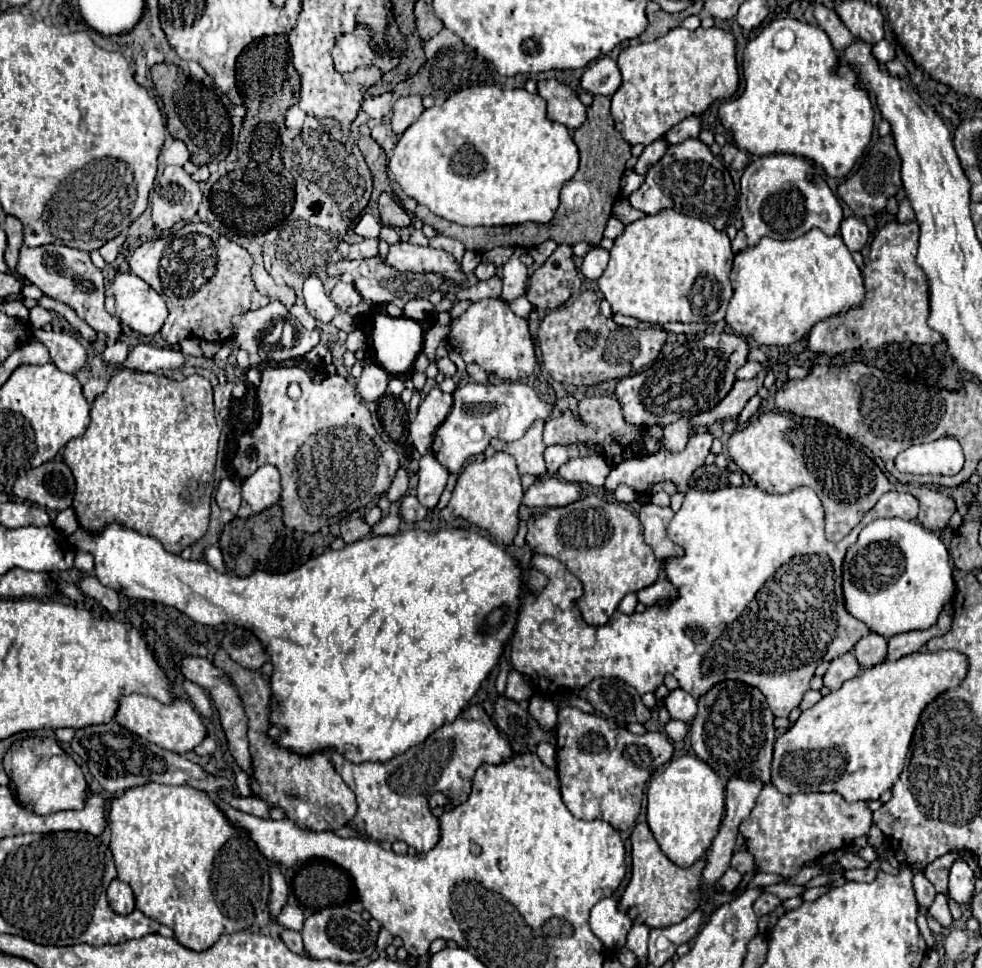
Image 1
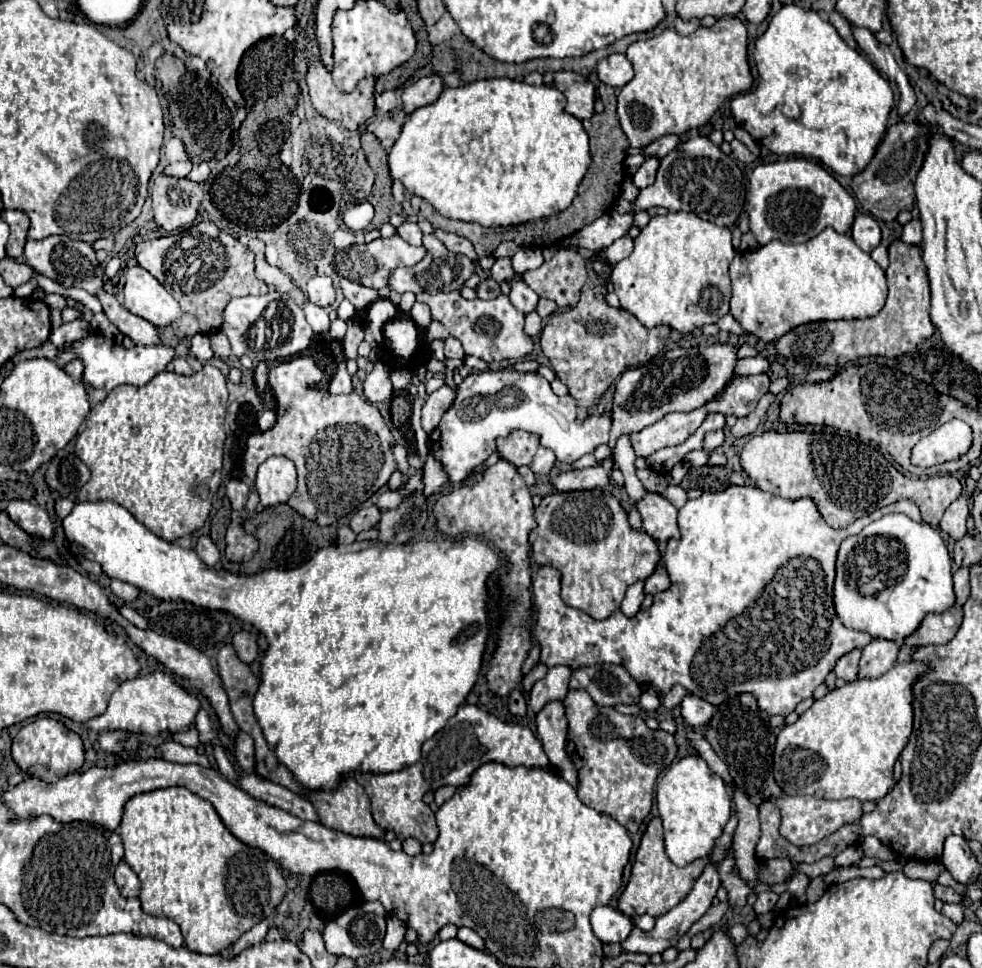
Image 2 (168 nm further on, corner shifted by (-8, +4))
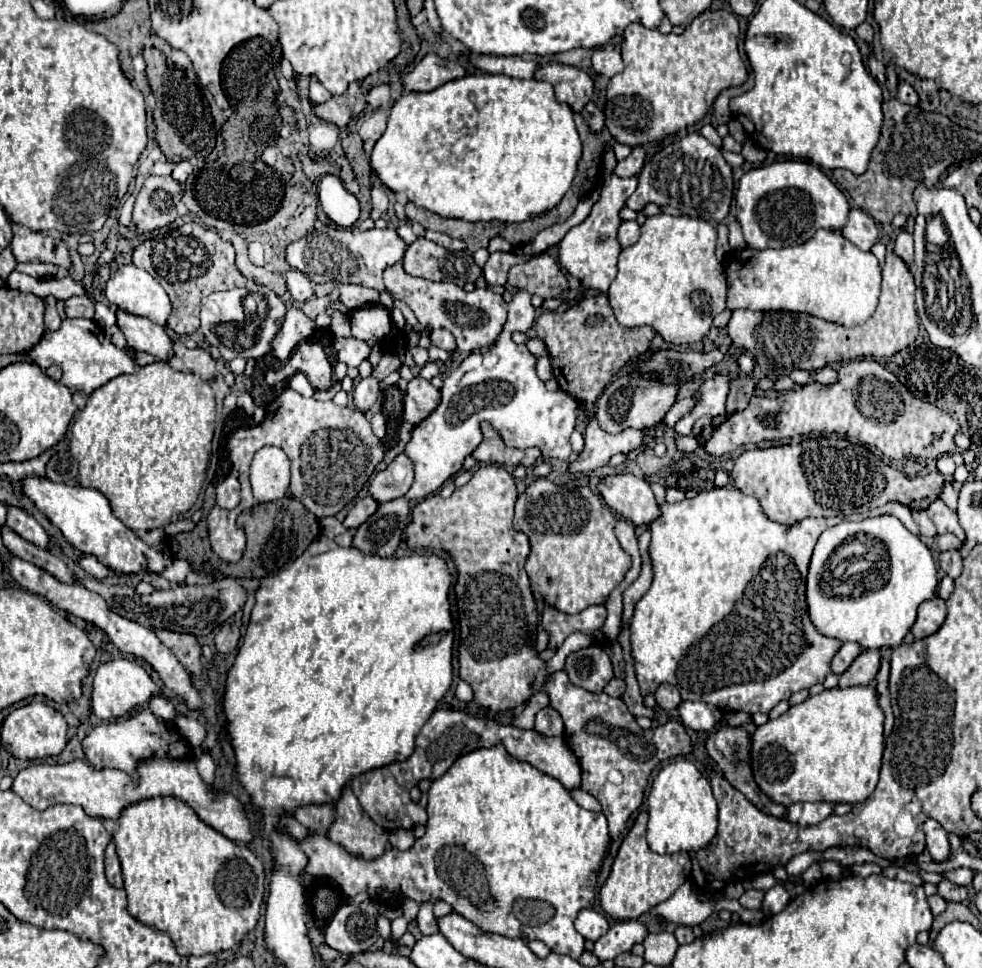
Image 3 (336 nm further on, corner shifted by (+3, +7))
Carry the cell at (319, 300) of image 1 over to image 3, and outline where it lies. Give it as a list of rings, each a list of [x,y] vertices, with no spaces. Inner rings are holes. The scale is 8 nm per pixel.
[[[288,271],[286,273],[286,287],[294,301],[304,303],[314,297],[314,285],[302,271]]]

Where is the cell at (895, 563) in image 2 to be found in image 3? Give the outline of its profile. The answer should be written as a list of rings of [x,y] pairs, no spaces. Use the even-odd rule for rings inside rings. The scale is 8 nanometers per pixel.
[[[880,515],[826,529],[810,561],[806,601],[820,633],[856,641],[862,649],[898,647],[916,621],[920,603],[936,597],[938,573],[926,543],[896,517]]]

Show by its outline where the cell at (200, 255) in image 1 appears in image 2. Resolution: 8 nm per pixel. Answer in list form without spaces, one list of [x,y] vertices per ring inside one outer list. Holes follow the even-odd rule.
[[[199,222],[175,236],[141,242],[135,248],[135,258],[181,304],[183,314],[173,324],[175,336],[179,338],[215,334],[223,322],[223,308],[231,298],[267,294],[267,286],[253,274],[255,254],[213,222]]]

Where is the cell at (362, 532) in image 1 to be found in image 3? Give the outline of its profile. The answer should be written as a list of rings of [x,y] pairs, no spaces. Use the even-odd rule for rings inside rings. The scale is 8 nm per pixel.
[[[368,495],[368,497],[364,497],[364,499],[360,499],[350,511],[348,511],[348,515],[346,515],[346,519],[344,519],[344,527],[346,529],[358,529],[374,511],[376,511],[376,507],[378,507],[378,503]]]

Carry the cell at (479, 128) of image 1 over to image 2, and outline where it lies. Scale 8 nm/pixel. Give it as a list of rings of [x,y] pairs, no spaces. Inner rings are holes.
[[[493,78],[493,80],[477,80],[467,86],[459,86],[459,88],[445,88],[443,94],[437,98],[437,102],[417,108],[403,124],[401,136],[389,150],[387,162],[389,162],[391,178],[401,180],[403,186],[411,194],[421,196],[423,200],[433,204],[441,216],[453,218],[453,220],[463,220],[463,222],[477,222],[481,226],[513,226],[513,224],[525,224],[529,220],[547,218],[551,214],[565,210],[573,202],[577,188],[591,164],[591,154],[589,154],[589,136],[583,130],[581,120],[577,120],[575,116],[565,112],[565,96],[557,88],[551,88],[545,84],[529,86],[523,80]]]

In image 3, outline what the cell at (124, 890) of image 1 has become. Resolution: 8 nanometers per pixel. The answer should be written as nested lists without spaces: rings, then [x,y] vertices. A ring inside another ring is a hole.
[[[110,843],[106,847],[106,877],[108,877],[108,883],[122,889],[122,871],[120,871],[120,861],[118,861],[118,855],[116,855],[116,849],[114,845]]]

